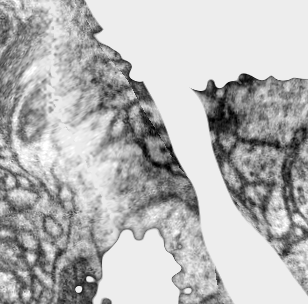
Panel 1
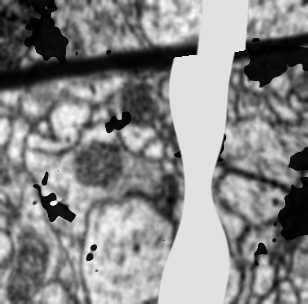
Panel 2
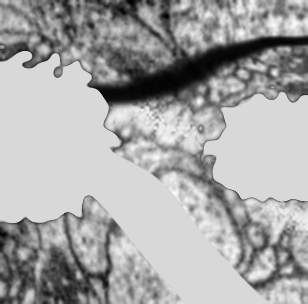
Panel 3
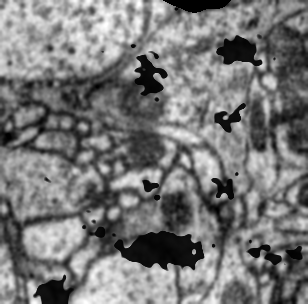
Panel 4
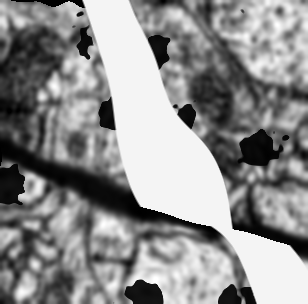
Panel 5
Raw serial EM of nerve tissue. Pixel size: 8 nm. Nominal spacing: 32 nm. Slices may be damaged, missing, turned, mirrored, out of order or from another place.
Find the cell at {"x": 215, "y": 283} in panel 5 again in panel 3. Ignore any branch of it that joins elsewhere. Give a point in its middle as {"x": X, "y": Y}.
{"x": 149, "y": 288}

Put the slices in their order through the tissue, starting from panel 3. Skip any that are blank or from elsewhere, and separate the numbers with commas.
3, 1, 4, 2, 5

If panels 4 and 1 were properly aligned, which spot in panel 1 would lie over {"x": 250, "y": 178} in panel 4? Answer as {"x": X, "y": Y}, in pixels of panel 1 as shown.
{"x": 49, "y": 165}

